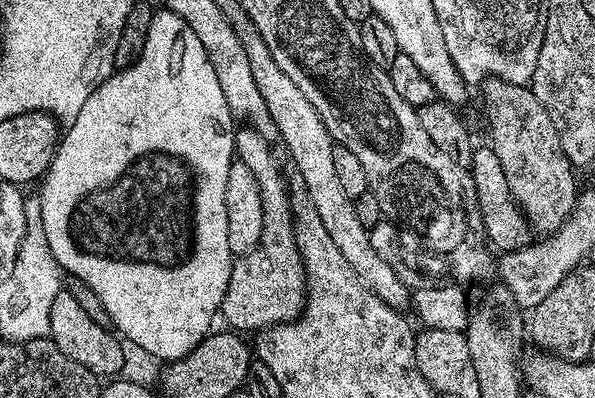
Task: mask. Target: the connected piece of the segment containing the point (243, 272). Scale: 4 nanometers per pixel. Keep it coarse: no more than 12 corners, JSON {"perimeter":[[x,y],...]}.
{"perimeter":[[234,133],[260,186],[258,245],[230,268],[235,333],[290,324],[306,305],[287,177],[271,141]]}

